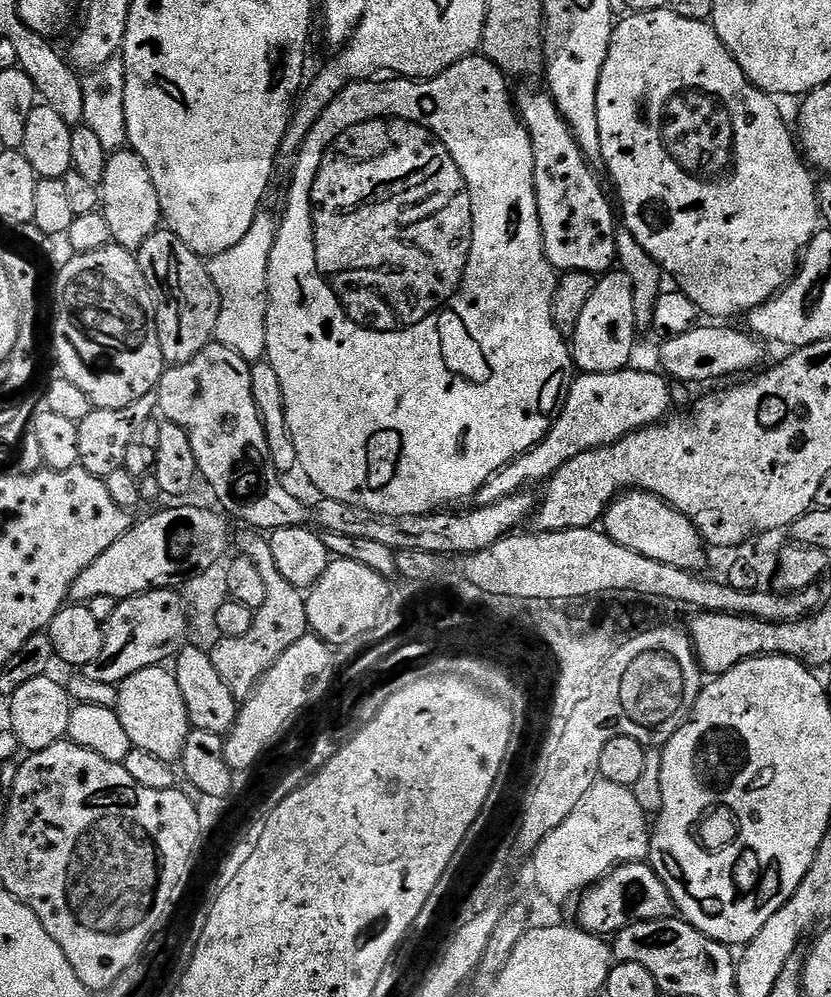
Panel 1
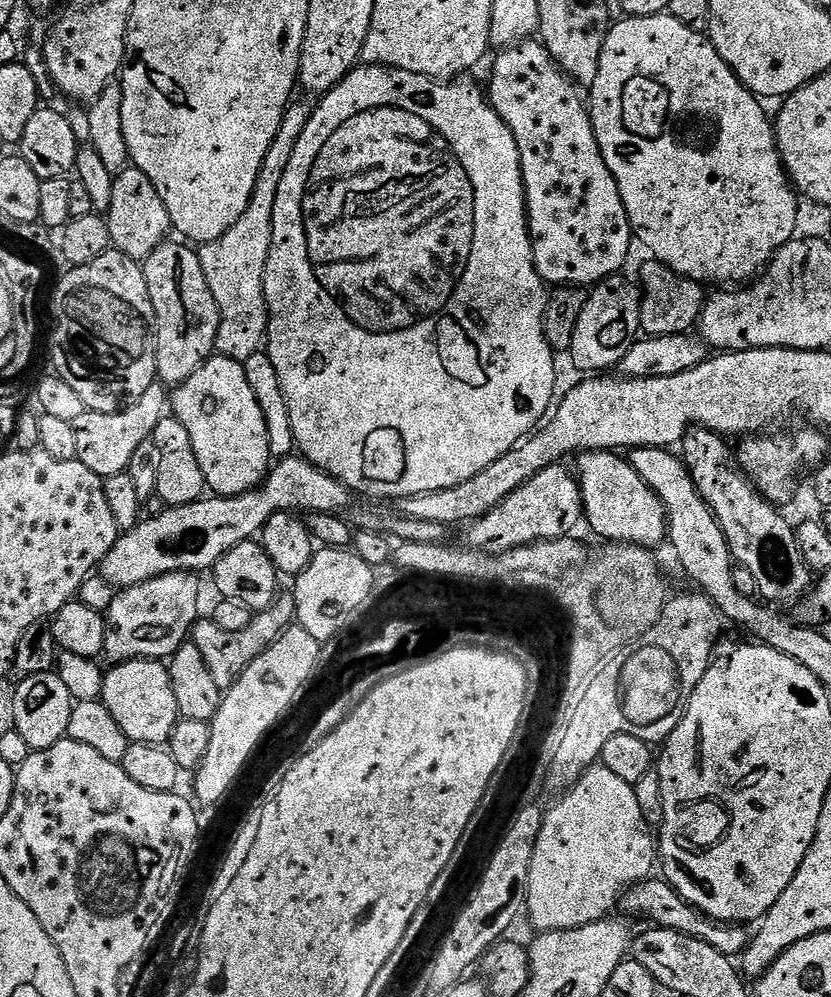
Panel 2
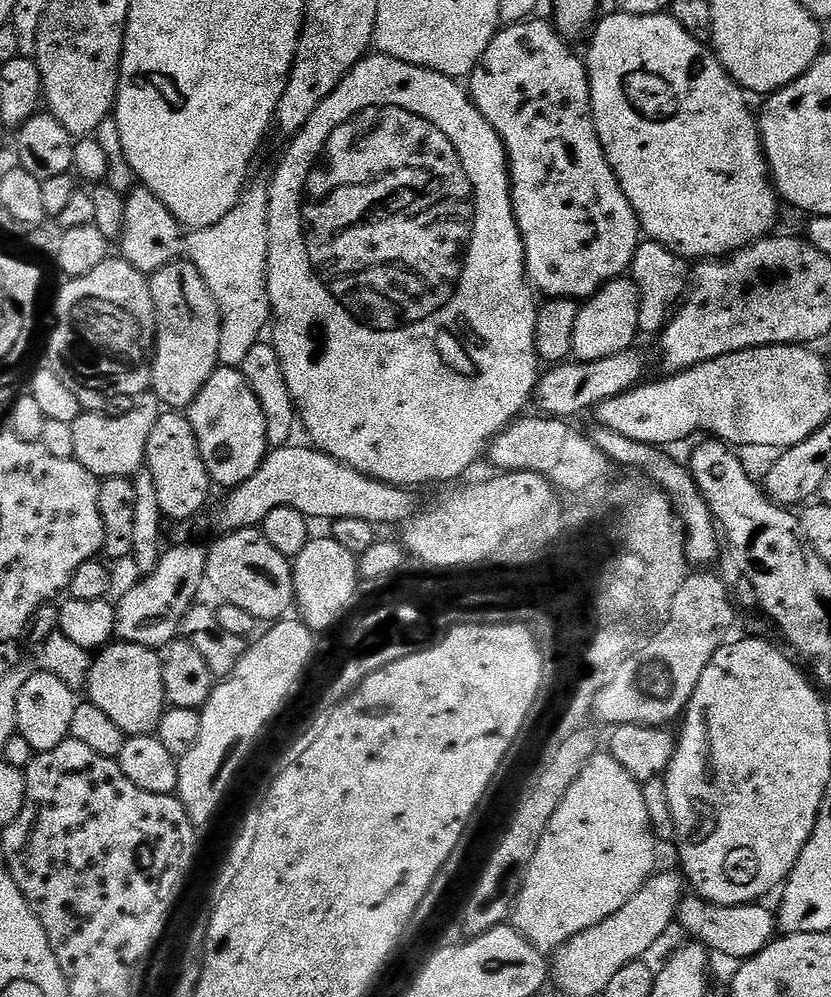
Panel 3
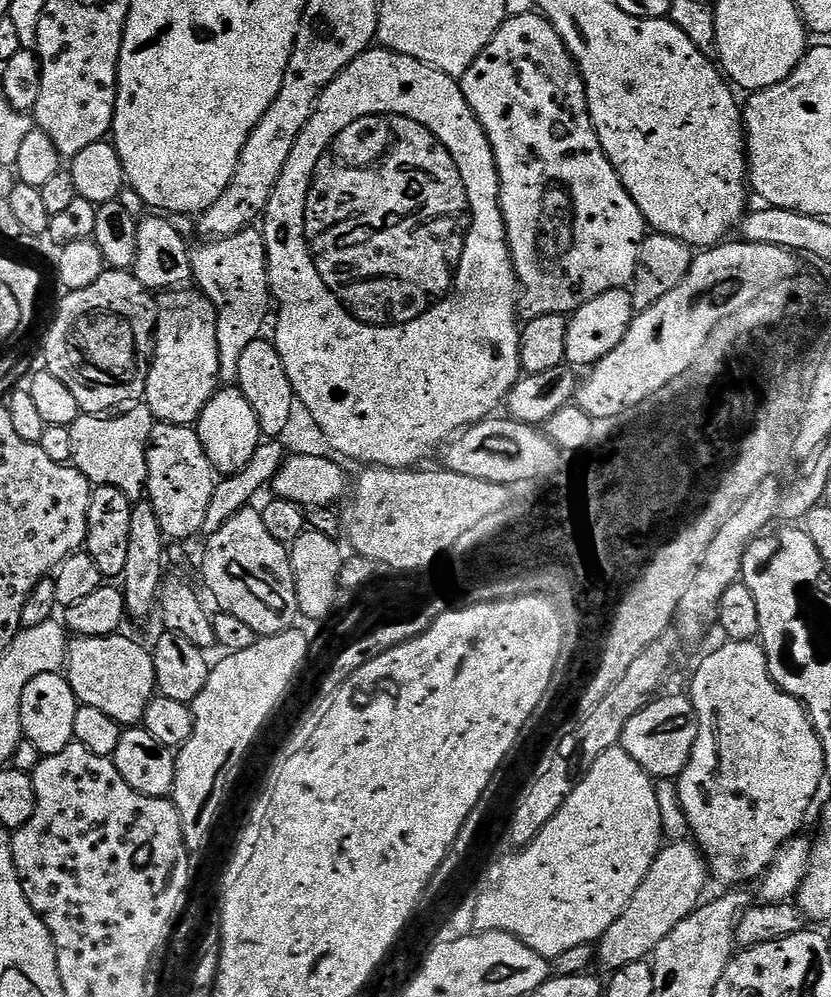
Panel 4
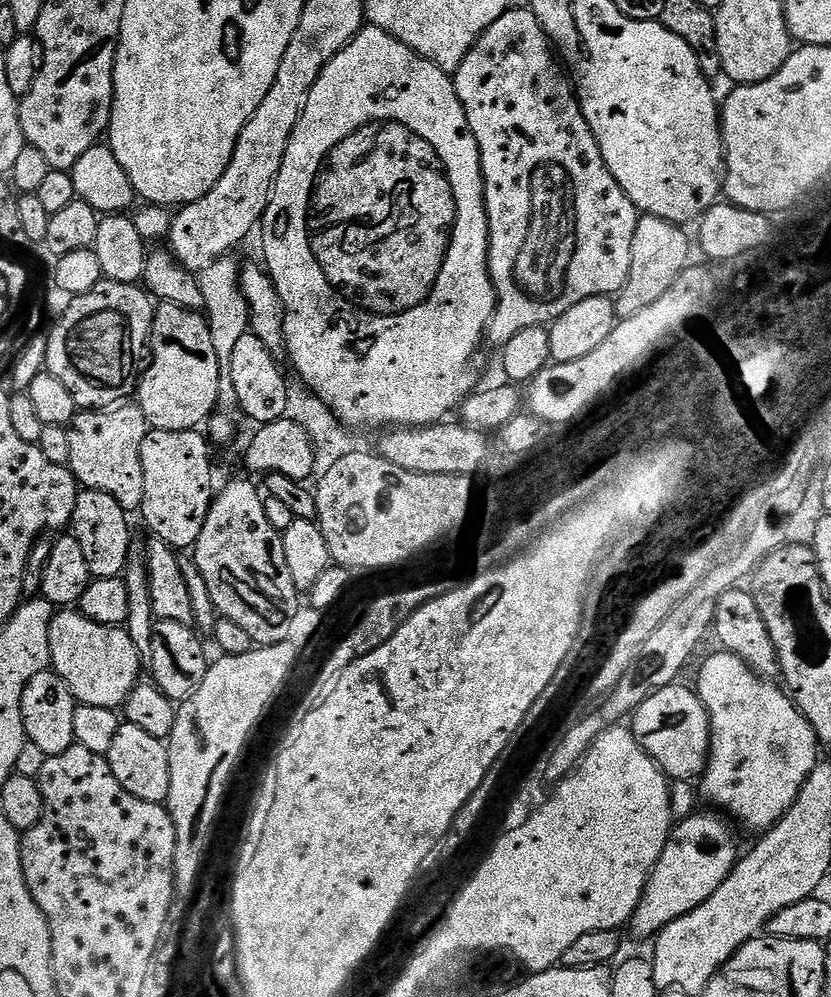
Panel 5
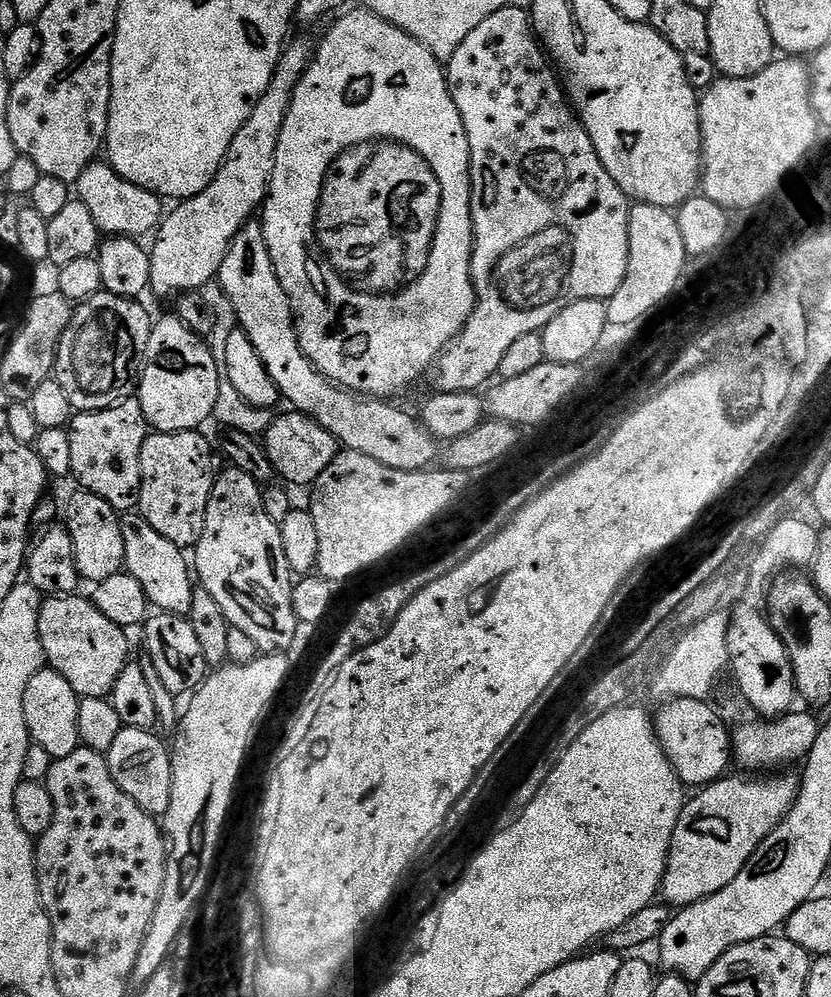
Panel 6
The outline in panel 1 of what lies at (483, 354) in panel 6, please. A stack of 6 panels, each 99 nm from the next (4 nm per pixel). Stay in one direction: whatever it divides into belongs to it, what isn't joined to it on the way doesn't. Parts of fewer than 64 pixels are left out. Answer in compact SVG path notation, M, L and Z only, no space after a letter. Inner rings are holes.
M524 88L521 90L520 93L518 91L515 93L514 103L515 103L517 112L520 113L520 121L523 122L523 124L526 126L526 130L530 134L530 146L534 150L534 190L536 191L536 201L538 202L538 218L540 219L540 229L542 230L542 242L544 243L544 253L546 254L546 258L548 259L548 261L550 261L553 268L559 270L561 273L565 273L565 272L590 272L593 274L603 274L603 273L609 271L609 269L611 269L613 267L613 265L616 264L616 234L618 231L618 212L617 212L617 209L614 207L613 201L610 199L610 196L609 196L610 201L608 201L608 196L606 193L604 193L604 188L602 185L600 185L599 178L596 177L599 175L597 175L597 173L594 171L594 169L592 169L591 166L588 165L588 160L585 159L582 152L580 150L578 150L578 142L574 142L574 134L570 130L570 126L566 126L566 122L562 118L562 114L558 114L558 106L556 105L556 103L554 103L554 101L552 101L552 97L548 95L547 91L540 89L540 92L539 92L539 90L536 88Z

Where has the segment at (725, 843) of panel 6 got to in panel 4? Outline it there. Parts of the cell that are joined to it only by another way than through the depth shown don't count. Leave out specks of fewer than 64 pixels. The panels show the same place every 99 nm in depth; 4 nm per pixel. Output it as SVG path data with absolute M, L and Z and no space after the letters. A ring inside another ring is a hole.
M688 840L665 843L654 858L654 866L650 866L650 874L642 878L642 886L638 886L634 898L630 898L630 906L626 906L622 918L618 918L598 942L598 964L607 970L615 970L630 962L648 960L658 942L700 907L708 880L708 862L695 843Z

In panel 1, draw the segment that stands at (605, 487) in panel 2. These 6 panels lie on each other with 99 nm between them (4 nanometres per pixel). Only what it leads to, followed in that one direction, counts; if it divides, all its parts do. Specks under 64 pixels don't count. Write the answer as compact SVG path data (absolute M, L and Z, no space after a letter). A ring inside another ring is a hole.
M629 490L617 496L602 517L602 528L611 540L618 542L618 546L626 546L626 550L634 550L646 558L654 558L654 562L666 562L666 566L678 566L678 570L698 573L703 573L708 564L709 549L700 531L677 508L672 508L665 500L649 492Z

